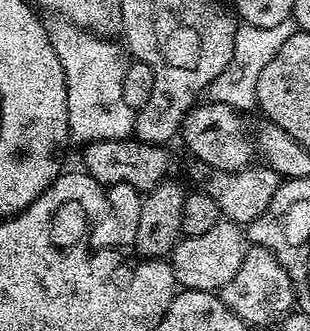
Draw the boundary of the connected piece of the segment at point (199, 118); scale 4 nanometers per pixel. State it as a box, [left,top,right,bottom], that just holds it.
[179,102,258,172]

